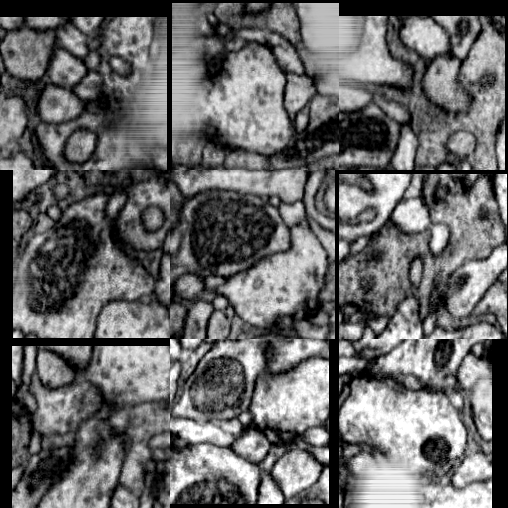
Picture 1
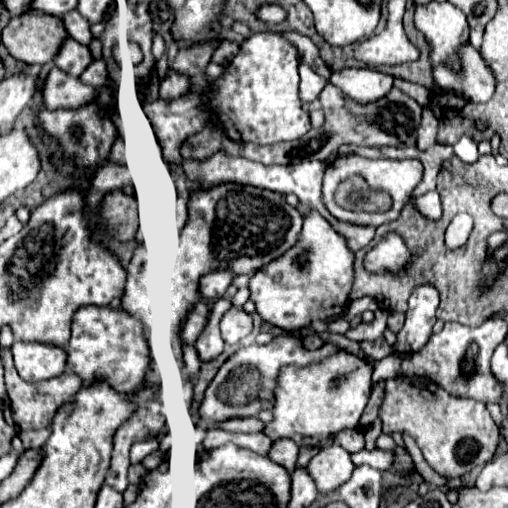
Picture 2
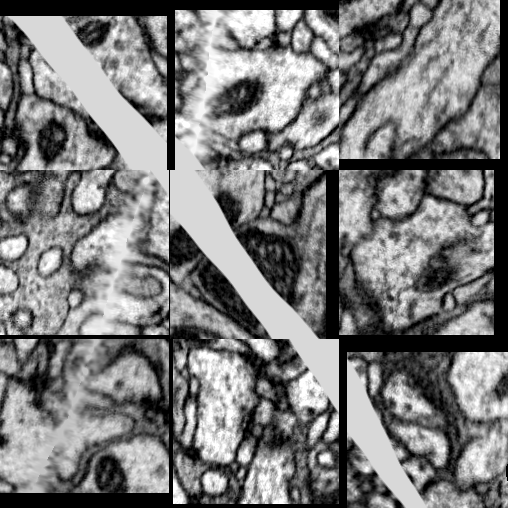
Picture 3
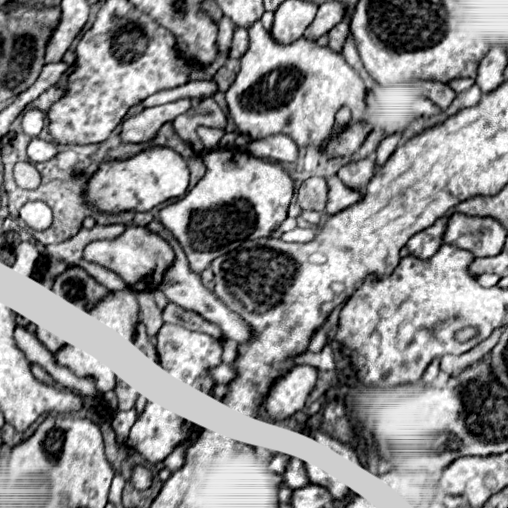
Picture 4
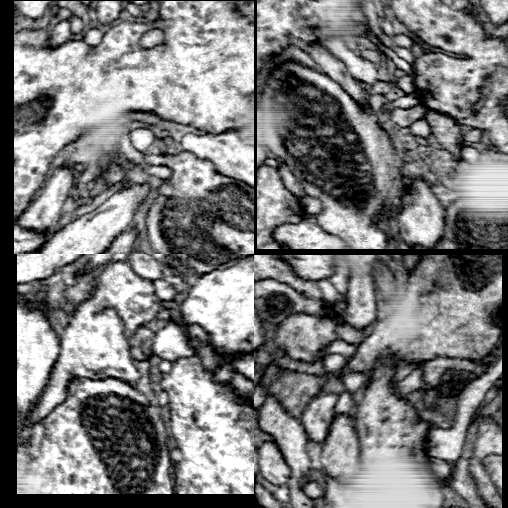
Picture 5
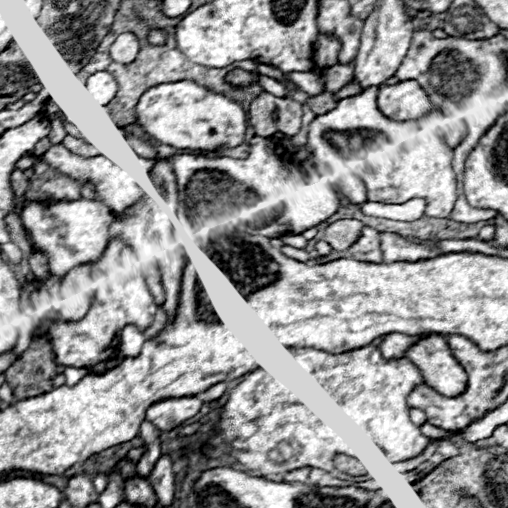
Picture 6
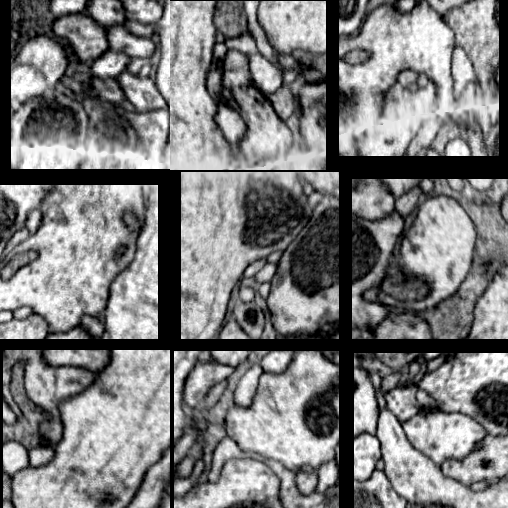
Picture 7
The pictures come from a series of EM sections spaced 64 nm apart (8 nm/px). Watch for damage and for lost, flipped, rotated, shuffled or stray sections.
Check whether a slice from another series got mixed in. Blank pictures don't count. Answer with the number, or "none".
5

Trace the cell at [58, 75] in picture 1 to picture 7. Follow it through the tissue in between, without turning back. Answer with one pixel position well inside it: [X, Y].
[108, 67]

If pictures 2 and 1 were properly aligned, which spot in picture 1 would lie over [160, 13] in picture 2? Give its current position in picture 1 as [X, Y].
[153, 30]

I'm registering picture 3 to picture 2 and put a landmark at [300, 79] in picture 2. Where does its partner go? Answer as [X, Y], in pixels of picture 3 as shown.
[196, 412]

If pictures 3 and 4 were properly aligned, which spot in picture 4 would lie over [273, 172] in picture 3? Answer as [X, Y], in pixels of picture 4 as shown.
[305, 198]

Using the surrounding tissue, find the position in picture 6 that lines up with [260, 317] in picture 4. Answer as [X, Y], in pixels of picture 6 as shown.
[199, 326]

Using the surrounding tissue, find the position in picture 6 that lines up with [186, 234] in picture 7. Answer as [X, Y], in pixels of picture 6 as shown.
[291, 328]

